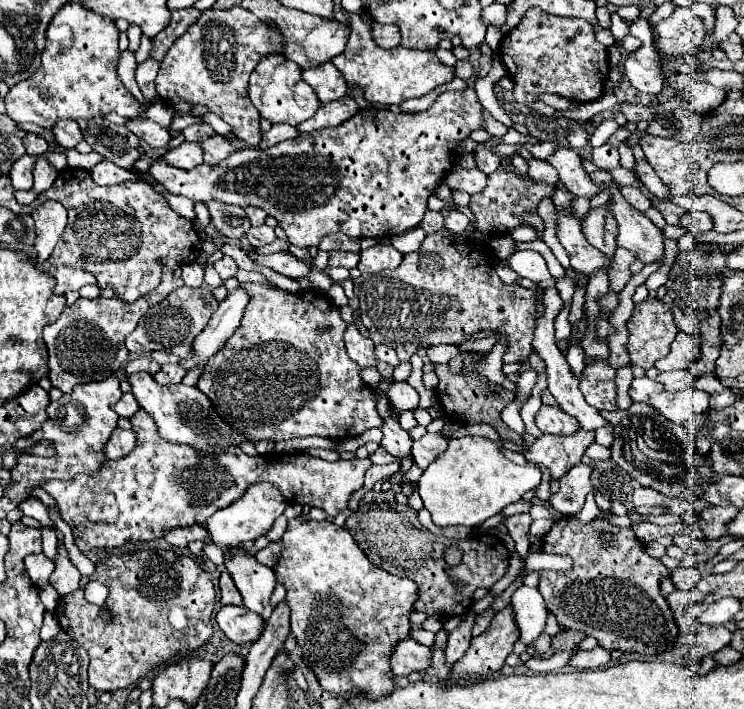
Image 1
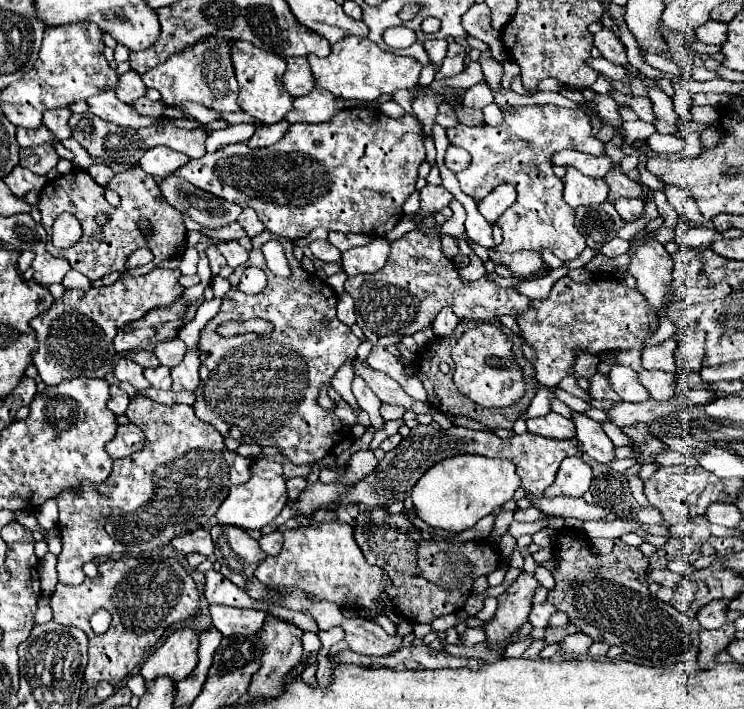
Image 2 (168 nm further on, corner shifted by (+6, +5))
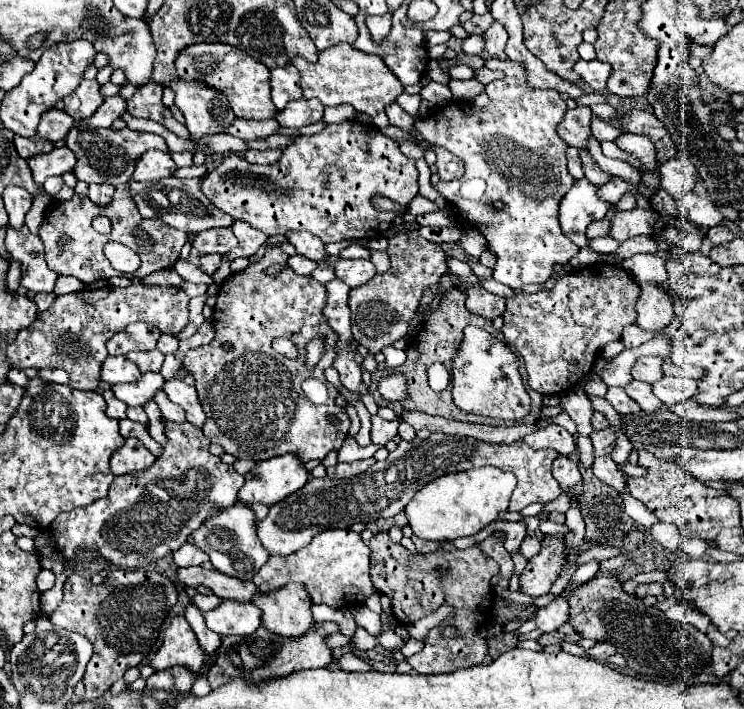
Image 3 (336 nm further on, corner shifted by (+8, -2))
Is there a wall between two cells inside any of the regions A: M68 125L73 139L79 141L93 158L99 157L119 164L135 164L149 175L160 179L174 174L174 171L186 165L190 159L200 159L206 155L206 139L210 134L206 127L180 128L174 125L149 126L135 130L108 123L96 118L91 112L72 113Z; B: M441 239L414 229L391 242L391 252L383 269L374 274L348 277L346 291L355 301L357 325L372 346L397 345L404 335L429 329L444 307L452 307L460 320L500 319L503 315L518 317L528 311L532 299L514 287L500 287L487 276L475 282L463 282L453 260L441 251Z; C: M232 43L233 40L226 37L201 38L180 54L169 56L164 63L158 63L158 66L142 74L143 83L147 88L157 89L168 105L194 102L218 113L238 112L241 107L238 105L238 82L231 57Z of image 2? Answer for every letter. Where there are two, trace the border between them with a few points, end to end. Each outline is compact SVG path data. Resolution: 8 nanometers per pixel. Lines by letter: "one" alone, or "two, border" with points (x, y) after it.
A: two, border (190, 158), (183, 152), (170, 147), (156, 145), (151, 146), (138, 159), (138, 164)
B: one
C: one

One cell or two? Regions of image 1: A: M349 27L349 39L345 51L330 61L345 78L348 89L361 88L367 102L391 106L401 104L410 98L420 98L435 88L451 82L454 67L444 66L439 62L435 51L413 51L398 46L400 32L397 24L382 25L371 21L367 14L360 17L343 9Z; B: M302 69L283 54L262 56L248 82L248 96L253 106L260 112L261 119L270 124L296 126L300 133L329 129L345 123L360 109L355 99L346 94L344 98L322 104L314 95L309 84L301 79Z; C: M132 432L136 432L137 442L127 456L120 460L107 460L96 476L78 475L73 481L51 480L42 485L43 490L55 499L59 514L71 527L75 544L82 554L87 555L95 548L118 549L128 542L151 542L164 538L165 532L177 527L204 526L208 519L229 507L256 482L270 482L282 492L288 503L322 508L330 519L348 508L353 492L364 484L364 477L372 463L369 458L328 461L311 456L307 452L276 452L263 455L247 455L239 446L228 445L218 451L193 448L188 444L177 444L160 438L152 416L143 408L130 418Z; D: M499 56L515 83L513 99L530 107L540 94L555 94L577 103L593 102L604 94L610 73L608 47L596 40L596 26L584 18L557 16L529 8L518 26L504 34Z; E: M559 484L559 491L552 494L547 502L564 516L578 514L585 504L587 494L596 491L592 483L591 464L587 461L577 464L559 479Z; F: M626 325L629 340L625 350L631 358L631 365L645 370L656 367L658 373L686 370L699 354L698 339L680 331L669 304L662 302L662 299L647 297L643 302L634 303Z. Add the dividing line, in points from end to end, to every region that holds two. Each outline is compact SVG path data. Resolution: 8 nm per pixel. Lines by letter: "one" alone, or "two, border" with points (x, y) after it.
A: two, border (372, 21), (369, 24), (369, 33), (372, 39), (383, 48), (397, 46)
B: two, border (321, 103), (309, 117), (296, 126)
C: one
D: one
E: one
F: two, border (679, 330), (674, 335), (668, 352), (654, 366)

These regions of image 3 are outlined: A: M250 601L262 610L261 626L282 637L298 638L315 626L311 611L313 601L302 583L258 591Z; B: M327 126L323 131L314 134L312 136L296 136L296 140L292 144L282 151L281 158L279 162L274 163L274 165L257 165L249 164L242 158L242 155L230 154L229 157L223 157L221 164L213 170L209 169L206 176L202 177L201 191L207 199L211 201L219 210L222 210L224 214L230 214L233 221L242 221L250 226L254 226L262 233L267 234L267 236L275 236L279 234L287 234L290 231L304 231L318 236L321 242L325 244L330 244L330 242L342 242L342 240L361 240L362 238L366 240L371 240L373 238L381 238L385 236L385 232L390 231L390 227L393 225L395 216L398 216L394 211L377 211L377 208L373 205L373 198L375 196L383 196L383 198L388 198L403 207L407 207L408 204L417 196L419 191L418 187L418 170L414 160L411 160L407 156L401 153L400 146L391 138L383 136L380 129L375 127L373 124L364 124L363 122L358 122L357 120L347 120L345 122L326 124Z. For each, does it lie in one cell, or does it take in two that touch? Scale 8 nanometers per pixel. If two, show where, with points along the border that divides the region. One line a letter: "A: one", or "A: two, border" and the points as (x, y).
A: one
B: one

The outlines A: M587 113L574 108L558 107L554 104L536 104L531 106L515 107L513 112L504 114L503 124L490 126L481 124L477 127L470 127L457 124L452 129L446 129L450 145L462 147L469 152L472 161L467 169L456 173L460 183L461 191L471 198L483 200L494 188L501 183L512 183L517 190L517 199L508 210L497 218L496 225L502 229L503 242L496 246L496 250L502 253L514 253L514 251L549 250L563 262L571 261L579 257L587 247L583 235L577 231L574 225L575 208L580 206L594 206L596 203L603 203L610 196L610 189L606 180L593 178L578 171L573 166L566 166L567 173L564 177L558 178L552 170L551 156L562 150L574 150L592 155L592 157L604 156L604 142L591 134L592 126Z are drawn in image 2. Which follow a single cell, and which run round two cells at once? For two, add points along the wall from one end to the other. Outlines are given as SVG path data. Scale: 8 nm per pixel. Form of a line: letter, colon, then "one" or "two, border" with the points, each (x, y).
A: two, border (562, 179), (564, 185), (562, 191), (563, 198), (574, 208)

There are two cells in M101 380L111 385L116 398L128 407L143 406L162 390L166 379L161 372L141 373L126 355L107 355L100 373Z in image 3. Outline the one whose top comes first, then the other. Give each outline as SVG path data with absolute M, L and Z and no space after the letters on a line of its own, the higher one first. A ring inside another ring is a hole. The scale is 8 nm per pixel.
M107 355L100 373L101 380L110 385L137 382L142 375L138 366L129 361L126 355Z
M144 372L137 382L111 385L116 398L128 407L143 406L162 390L166 379L161 372Z

